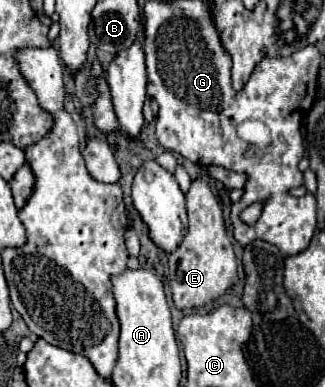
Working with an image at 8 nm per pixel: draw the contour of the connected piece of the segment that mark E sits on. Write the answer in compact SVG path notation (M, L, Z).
M192 179L192 185L186 193L188 209L188 233L184 241L170 253L170 287L172 299L178 309L192 309L214 301L224 291L228 291L238 279L236 273L236 255L232 241L228 237L224 215L218 197L212 193L210 185L204 179Z

